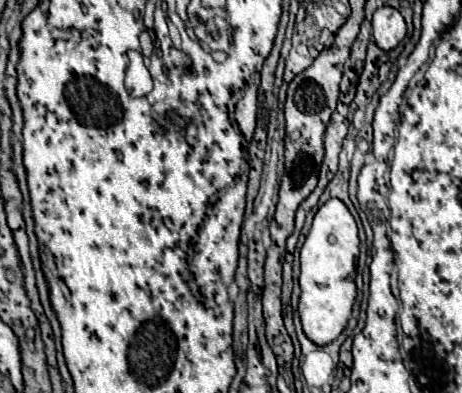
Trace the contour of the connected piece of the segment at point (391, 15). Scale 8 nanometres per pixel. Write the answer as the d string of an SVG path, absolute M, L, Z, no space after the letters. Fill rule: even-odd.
M381 6L373 14L373 40L385 52L393 50L407 34L405 20L401 12L393 6Z

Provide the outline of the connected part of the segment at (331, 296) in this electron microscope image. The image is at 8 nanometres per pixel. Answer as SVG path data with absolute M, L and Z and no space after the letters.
M327 200L315 214L311 230L301 246L301 300L299 300L299 316L303 324L303 332L317 346L325 346L333 342L351 316L351 306L357 296L355 288L355 262L359 256L359 236L357 224L349 208L339 200Z

